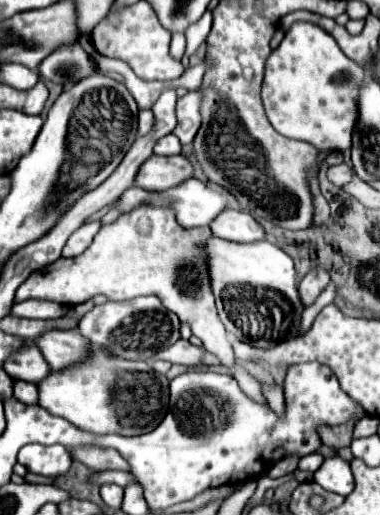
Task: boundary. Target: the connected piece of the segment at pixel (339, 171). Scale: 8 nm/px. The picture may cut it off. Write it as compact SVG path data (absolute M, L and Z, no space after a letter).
M345 163L335 165L335 167L329 167L329 169L327 169L327 179L329 179L333 185L343 187L345 183L351 181L351 169L349 169Z

